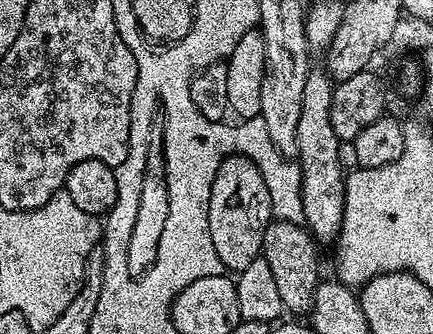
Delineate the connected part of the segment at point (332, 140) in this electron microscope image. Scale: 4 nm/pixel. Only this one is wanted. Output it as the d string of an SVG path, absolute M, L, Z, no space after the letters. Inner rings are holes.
M308 69L305 96L301 96L301 120L297 120L297 163L301 174L301 200L305 223L316 243L334 243L339 237L345 208L345 169L339 155L341 143L329 124L329 104L333 104L333 79L326 69Z

